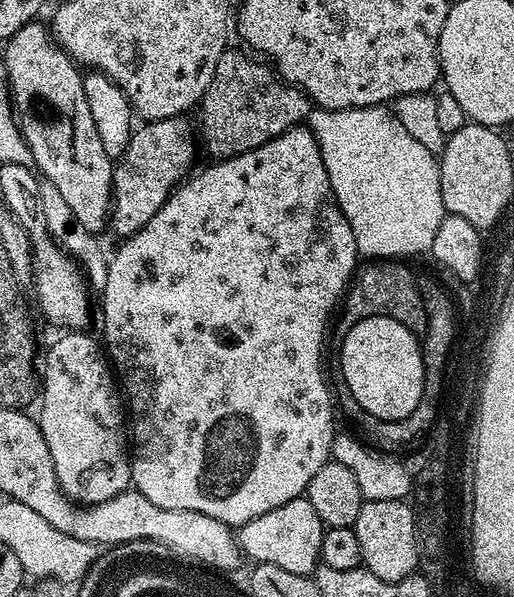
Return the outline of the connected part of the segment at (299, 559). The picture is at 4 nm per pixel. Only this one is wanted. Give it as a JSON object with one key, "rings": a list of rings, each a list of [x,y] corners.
{"rings":[[[307,498],[291,500],[278,510],[270,510],[250,522],[239,525],[238,543],[241,553],[248,556],[256,564],[282,566],[282,570],[290,570],[294,574],[312,576],[320,564],[320,551],[325,525],[314,514],[314,506],[310,506]]]}

